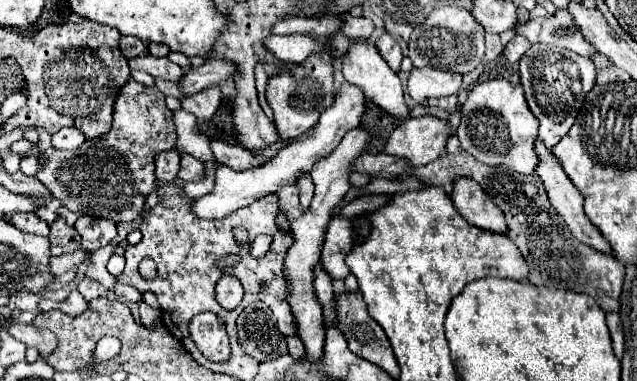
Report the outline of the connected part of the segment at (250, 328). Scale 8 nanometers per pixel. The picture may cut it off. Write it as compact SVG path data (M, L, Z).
M263 302L249 304L237 318L239 344L259 362L287 354L285 336L279 332L273 312Z

